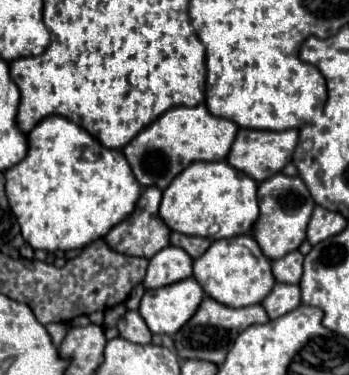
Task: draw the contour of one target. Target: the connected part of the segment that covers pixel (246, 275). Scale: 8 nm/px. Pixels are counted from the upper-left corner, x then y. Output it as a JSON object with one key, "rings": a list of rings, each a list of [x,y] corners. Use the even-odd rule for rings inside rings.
{"rings":[[[251,234],[215,240],[209,246],[209,250],[193,262],[193,276],[201,284],[207,296],[231,308],[261,304],[263,298],[275,286],[275,276],[271,272],[271,260],[261,252],[259,244],[255,242]]]}

